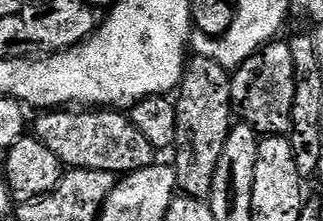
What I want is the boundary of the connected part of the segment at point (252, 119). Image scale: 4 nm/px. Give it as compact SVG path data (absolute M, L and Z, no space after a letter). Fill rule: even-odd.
M273 39L263 45L246 63L231 74L232 108L235 116L245 125L251 125L257 133L279 137L293 132L292 108L296 91L296 68L292 46L287 40Z

